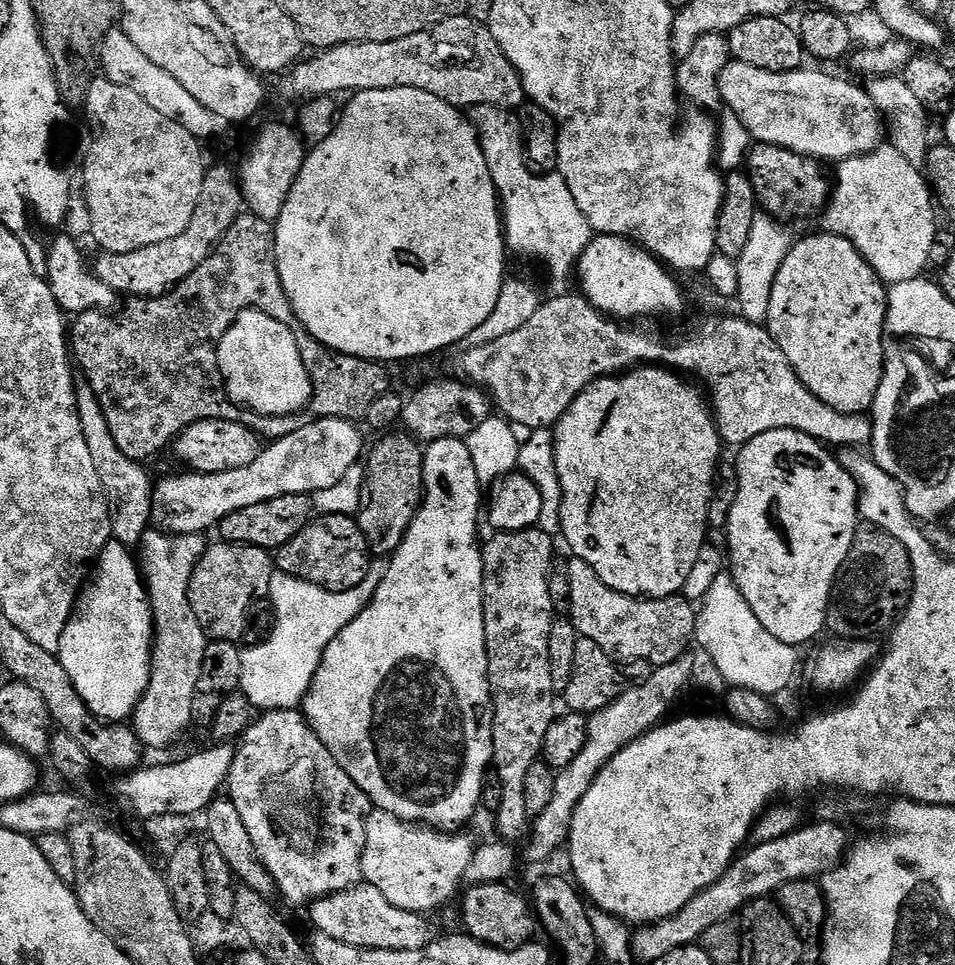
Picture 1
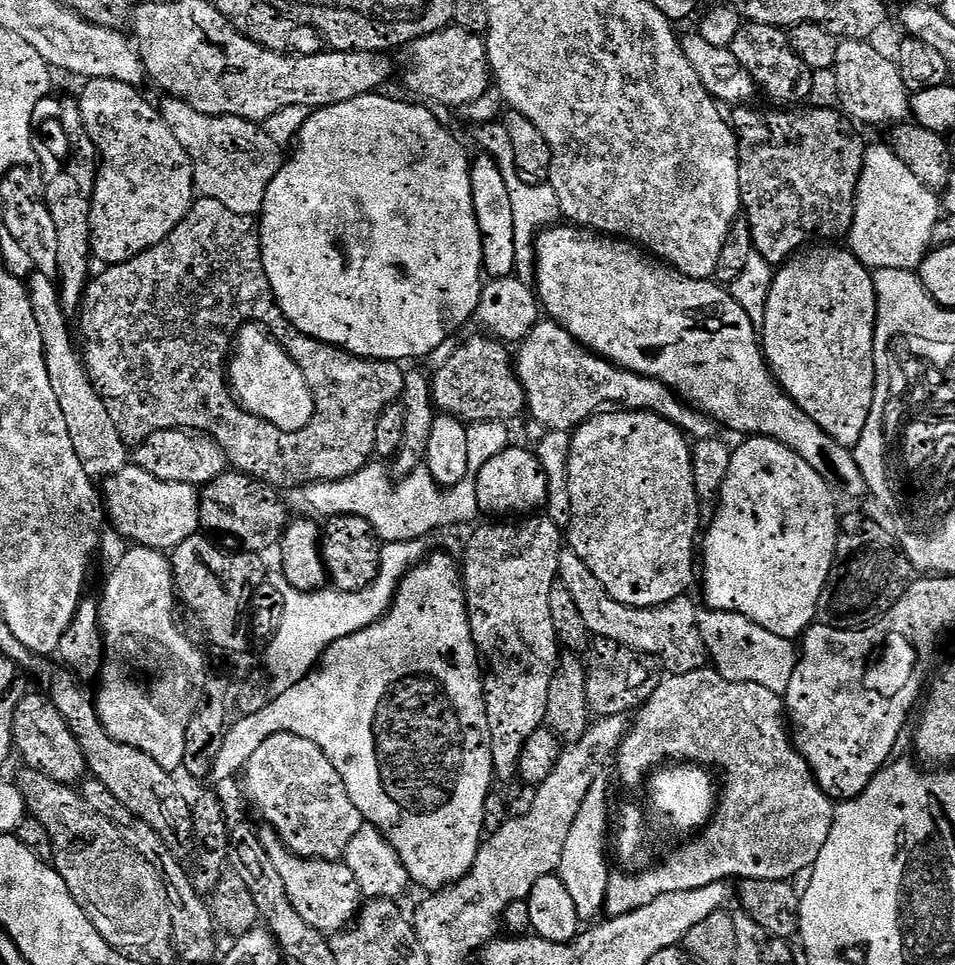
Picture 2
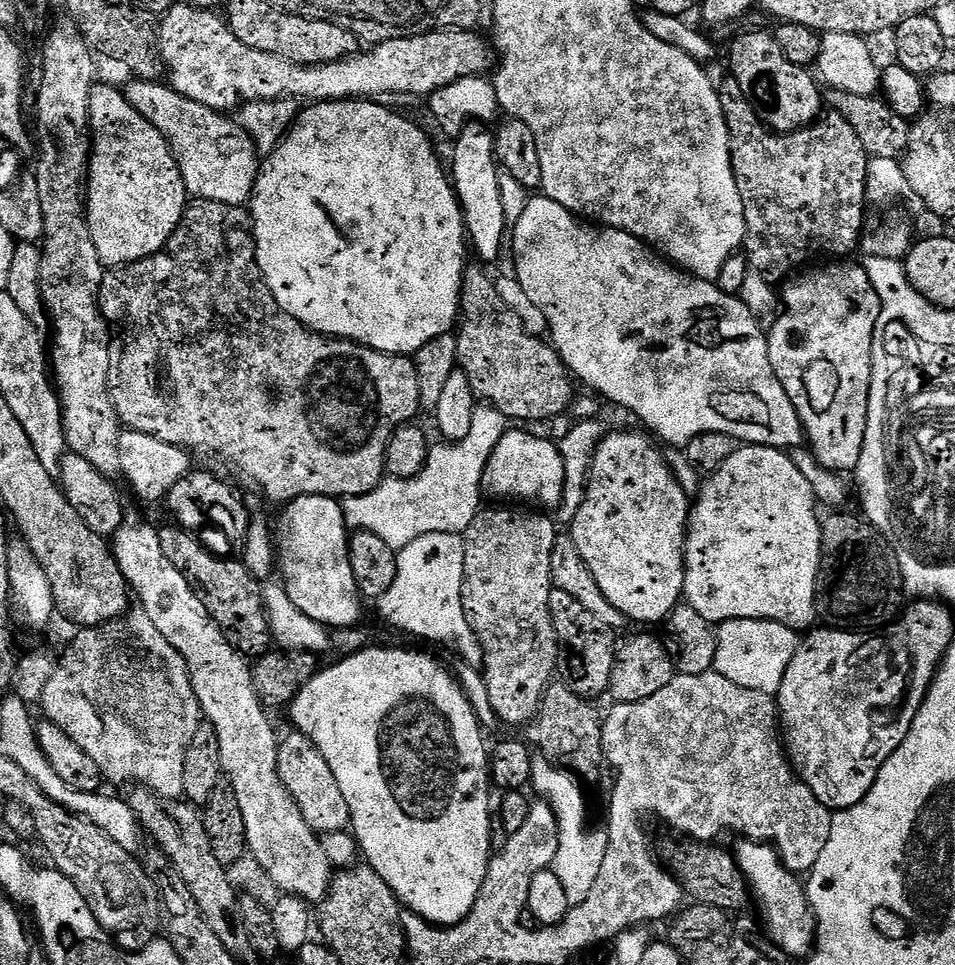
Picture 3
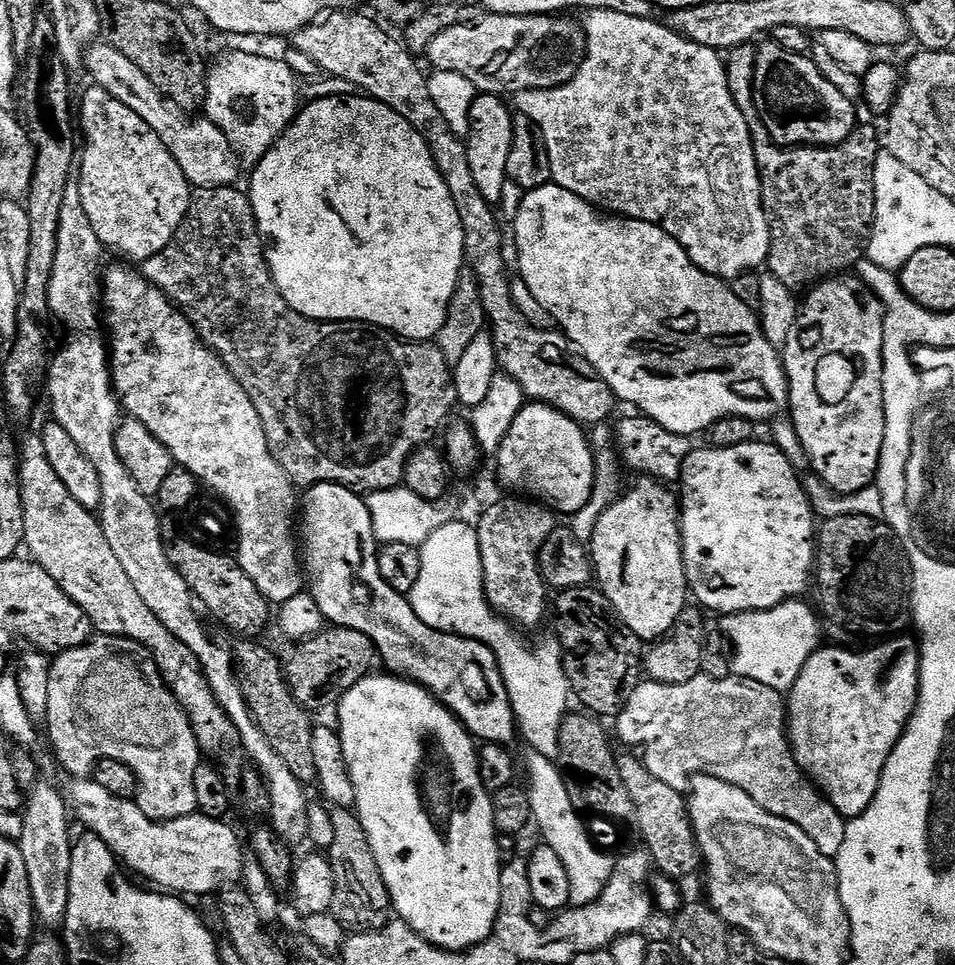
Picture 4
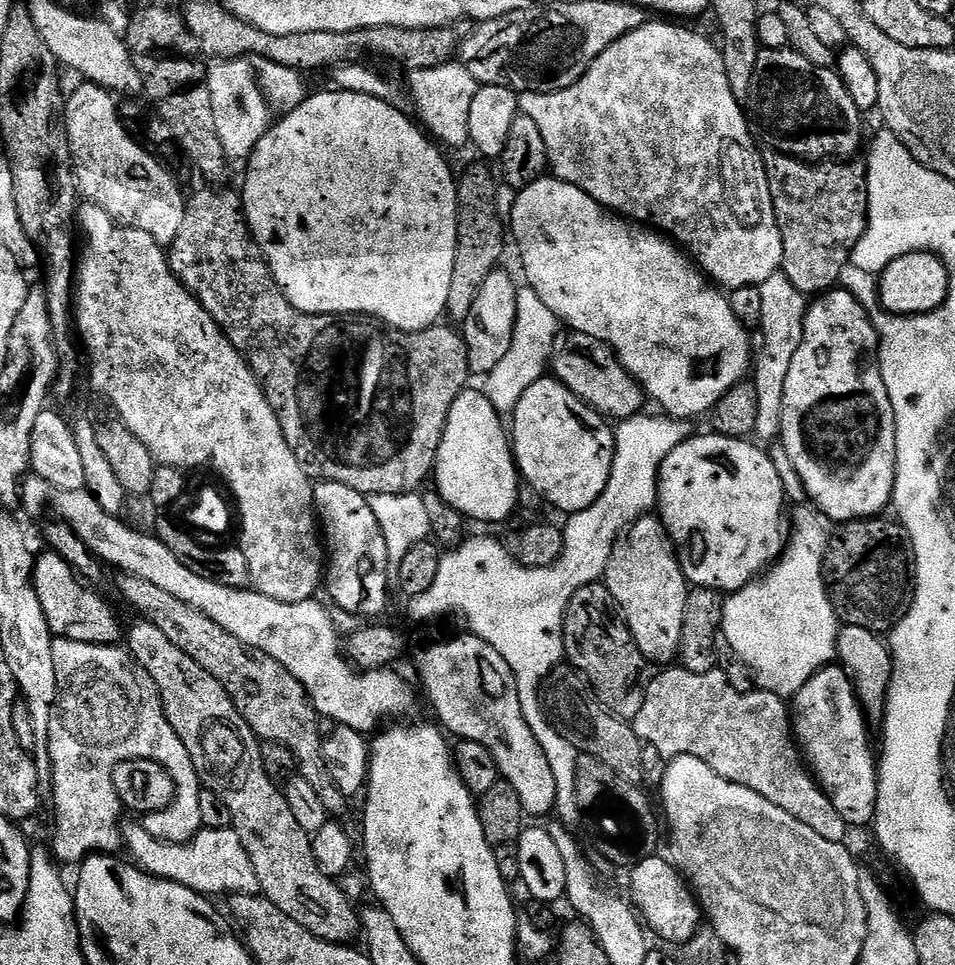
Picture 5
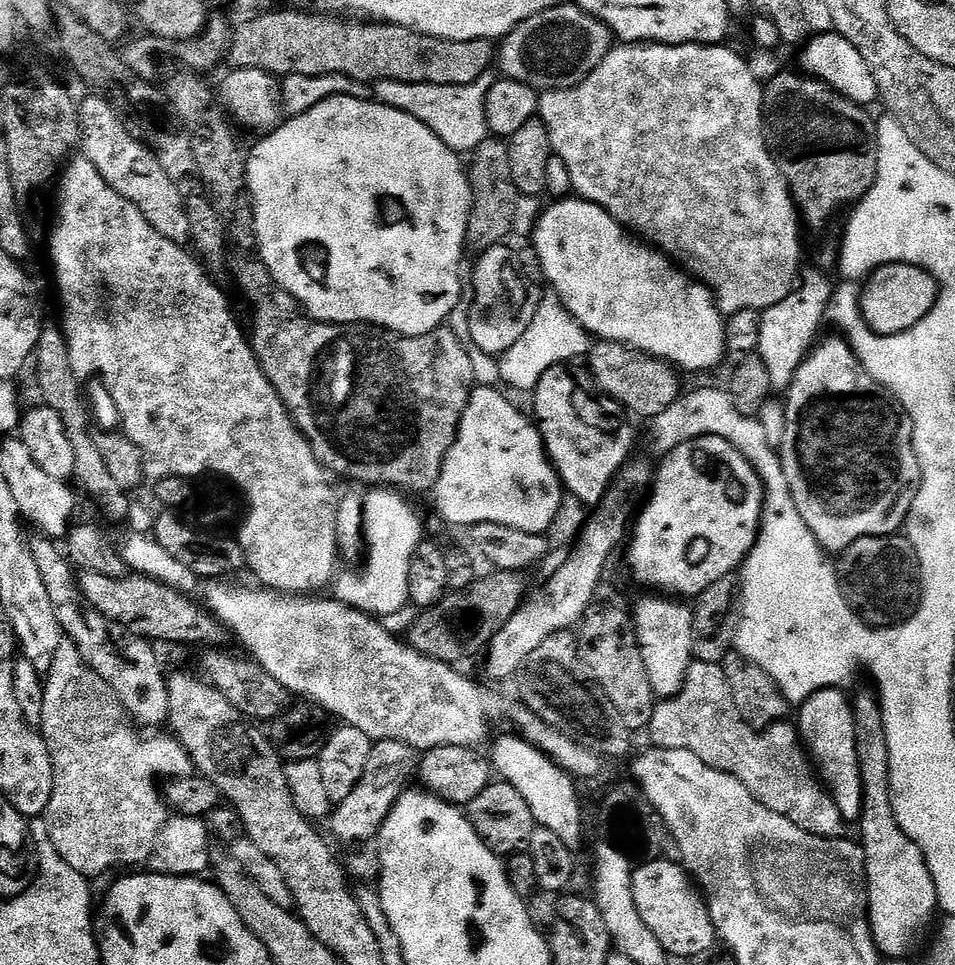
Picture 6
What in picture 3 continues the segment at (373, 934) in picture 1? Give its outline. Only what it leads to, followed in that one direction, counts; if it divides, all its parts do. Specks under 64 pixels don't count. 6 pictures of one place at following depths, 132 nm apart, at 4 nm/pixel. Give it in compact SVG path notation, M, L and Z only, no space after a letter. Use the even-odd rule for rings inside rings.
M125 522L115 529L116 541L111 541L110 547L116 554L116 561L127 578L131 591L140 595L143 611L148 616L174 650L184 655L188 669L192 675L192 685L200 703L203 719L214 726L218 734L218 742L222 750L222 766L224 776L230 781L235 794L238 796L238 805L241 806L242 816L245 819L245 828L248 834L248 848L271 872L274 882L281 893L293 894L307 902L320 902L332 889L334 865L332 864L321 837L308 825L306 818L290 790L284 785L280 776L280 750L278 735L268 721L269 713L256 689L256 677L249 657L229 637L223 628L217 624L211 611L202 599L191 580L180 569L166 558L162 550L160 528L151 528L148 524L131 524Z

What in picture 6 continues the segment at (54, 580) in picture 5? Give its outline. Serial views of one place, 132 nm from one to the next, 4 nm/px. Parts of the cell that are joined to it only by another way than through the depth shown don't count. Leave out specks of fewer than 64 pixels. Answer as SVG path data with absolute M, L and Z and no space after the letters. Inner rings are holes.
M81 571L78 576L78 587L80 589L81 597L83 597L83 599L86 601L87 607L89 609L99 612L100 615L109 622L115 622L115 620L117 620L117 622L120 623L122 627L129 628L129 630L132 631L136 636L149 636L149 638L152 640L165 640L165 642L168 644L208 644L204 646L223 645L220 643L223 642L224 636L226 637L226 629L224 625L221 624L220 621L217 620L216 617L208 611L207 607L201 606L199 603L197 603L198 605L191 604L191 602L183 596L183 591L172 588L169 584L163 584L161 580L152 580L148 576L137 576L135 574L126 575L121 578L121 580L119 580L118 578L106 578L102 574Z

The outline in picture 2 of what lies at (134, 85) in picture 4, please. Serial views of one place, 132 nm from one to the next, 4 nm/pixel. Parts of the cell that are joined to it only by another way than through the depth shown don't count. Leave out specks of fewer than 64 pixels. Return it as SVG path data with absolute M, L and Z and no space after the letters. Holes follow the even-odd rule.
M169 95L164 99L168 100L158 104L160 117L170 130L174 130L174 138L182 142L196 167L195 191L201 197L222 202L222 206L234 210L234 214L259 217L264 208L266 190L280 169L282 148L259 123L237 116L207 116L177 96Z

